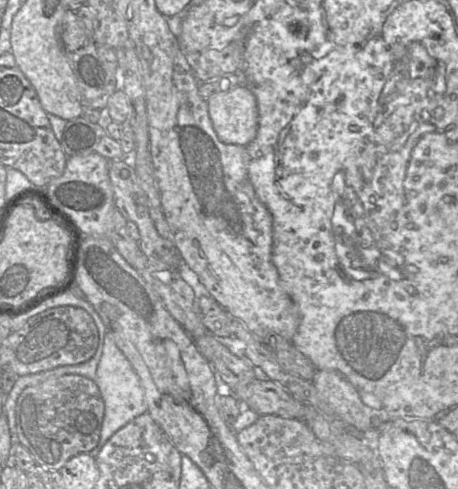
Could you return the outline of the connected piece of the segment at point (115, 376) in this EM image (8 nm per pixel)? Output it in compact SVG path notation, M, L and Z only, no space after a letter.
M106 332L105 334L102 356L94 382L100 390L105 407L100 440L98 445L90 452L91 456L95 458L114 433L134 418L147 413L147 400L137 373L116 345L111 333Z

